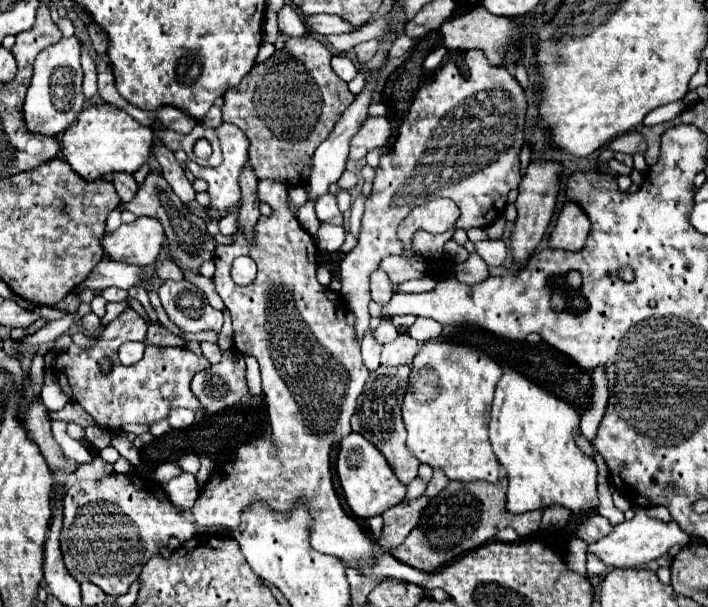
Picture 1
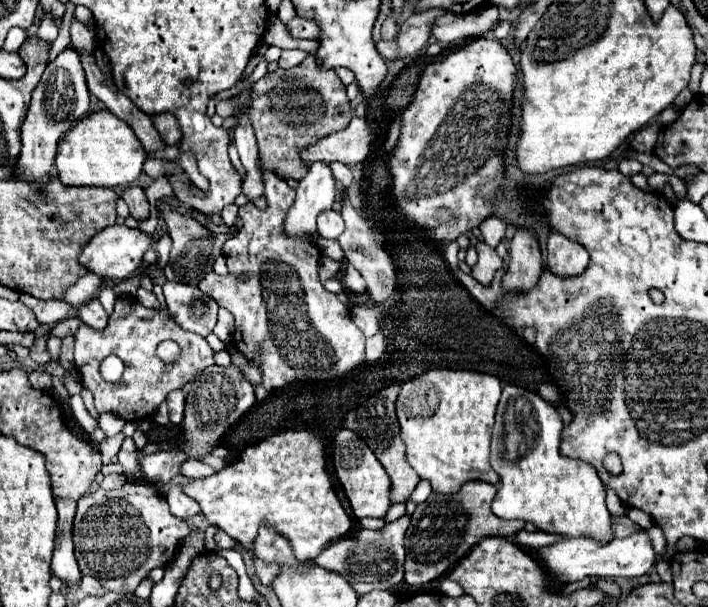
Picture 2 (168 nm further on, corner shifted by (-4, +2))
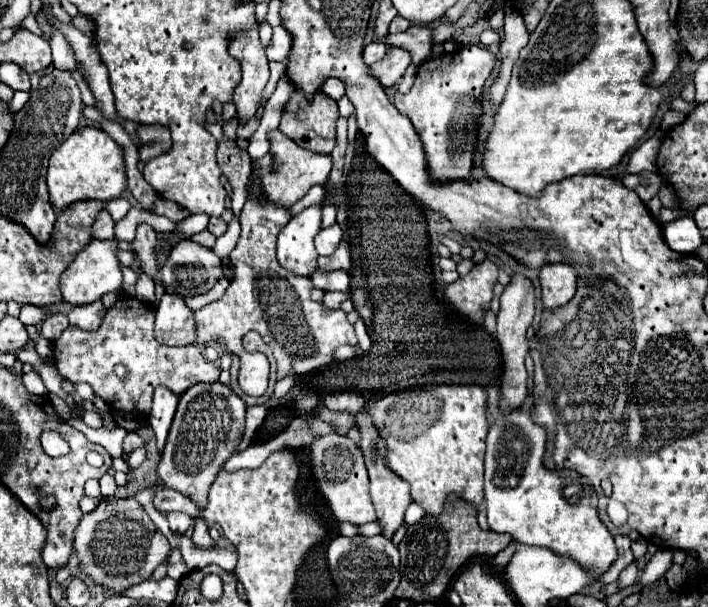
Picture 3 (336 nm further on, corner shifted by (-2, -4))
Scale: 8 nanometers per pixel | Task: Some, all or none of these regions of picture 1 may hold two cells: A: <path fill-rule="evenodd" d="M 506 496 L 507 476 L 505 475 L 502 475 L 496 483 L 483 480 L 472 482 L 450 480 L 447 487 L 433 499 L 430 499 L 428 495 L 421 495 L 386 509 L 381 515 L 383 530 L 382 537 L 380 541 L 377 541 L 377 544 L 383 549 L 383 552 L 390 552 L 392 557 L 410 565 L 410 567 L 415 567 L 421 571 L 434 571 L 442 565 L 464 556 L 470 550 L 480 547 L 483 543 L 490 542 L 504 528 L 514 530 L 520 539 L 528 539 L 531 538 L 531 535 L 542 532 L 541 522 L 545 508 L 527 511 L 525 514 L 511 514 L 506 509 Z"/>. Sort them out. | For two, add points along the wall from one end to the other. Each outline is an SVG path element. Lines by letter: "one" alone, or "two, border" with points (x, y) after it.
A: two, border (431, 499), (423, 508), (422, 517), (418, 523), (402, 542), (388, 551)

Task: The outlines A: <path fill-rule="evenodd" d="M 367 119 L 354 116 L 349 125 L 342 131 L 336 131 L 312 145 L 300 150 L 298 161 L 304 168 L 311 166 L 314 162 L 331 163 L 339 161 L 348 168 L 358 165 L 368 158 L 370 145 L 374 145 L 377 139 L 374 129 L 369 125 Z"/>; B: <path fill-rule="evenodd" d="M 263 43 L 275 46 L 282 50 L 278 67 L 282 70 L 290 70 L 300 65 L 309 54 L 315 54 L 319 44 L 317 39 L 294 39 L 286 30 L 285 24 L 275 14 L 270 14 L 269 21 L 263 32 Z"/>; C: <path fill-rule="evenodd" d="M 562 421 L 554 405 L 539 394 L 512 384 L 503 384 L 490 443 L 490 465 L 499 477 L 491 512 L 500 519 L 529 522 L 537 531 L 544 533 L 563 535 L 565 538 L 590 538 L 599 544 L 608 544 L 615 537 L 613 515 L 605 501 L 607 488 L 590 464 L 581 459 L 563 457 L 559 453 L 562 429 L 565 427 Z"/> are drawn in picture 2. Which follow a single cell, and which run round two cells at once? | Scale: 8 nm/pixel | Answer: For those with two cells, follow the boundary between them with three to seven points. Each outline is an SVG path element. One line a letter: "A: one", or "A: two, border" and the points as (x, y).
A: one
B: two, border (282, 50), (303, 49), (309, 53)
C: one

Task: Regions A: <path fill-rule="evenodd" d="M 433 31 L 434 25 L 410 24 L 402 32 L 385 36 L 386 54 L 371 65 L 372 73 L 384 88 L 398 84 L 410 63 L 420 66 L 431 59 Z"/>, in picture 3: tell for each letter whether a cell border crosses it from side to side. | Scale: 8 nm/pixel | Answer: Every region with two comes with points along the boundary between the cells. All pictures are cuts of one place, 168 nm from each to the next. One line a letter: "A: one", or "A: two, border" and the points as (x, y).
A: two, border (387, 46), (404, 48), (412, 62)

